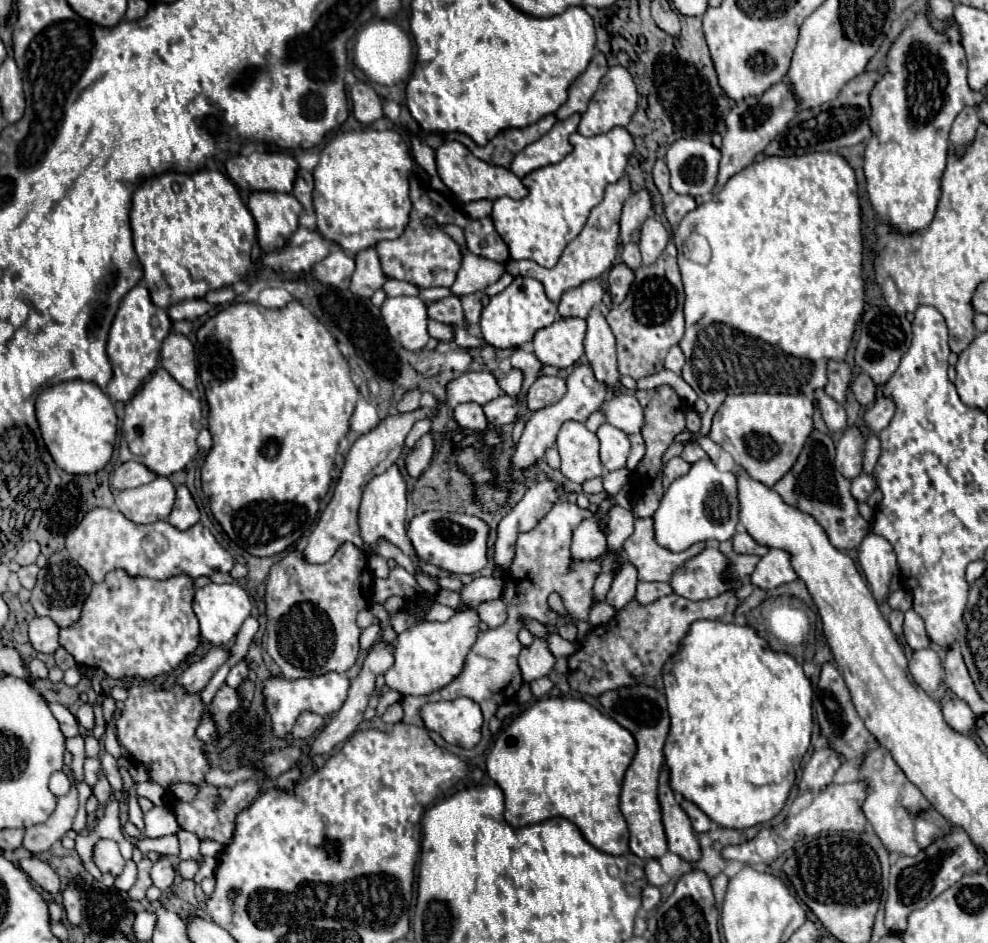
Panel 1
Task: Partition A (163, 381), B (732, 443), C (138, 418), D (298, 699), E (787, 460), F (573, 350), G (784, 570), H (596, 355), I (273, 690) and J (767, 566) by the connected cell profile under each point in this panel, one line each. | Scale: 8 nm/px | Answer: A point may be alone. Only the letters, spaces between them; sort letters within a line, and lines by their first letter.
A C
B E
D I
F
G J
H

